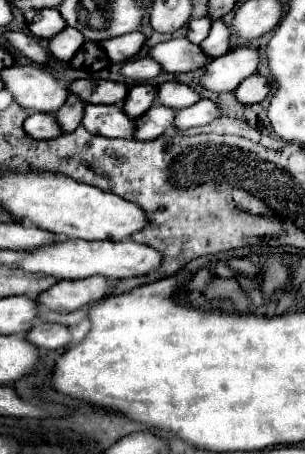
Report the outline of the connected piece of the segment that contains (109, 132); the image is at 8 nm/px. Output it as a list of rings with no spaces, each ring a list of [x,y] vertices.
[[[85,105],[81,125],[103,137],[131,137],[133,121],[125,115],[121,105]]]

